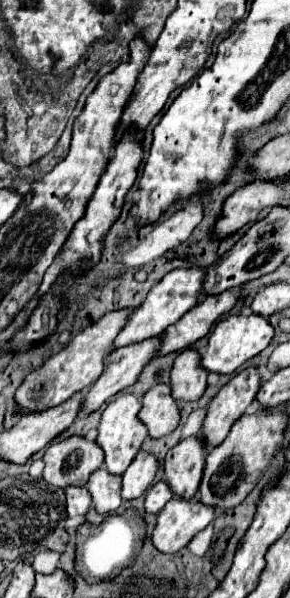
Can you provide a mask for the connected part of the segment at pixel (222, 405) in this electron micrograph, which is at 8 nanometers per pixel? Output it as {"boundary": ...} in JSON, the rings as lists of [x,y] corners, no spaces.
{"boundary":[[[256,366],[238,372],[208,404],[208,414],[202,426],[202,434],[208,446],[218,446],[234,426],[234,422],[248,410],[260,390],[262,378]]]}

